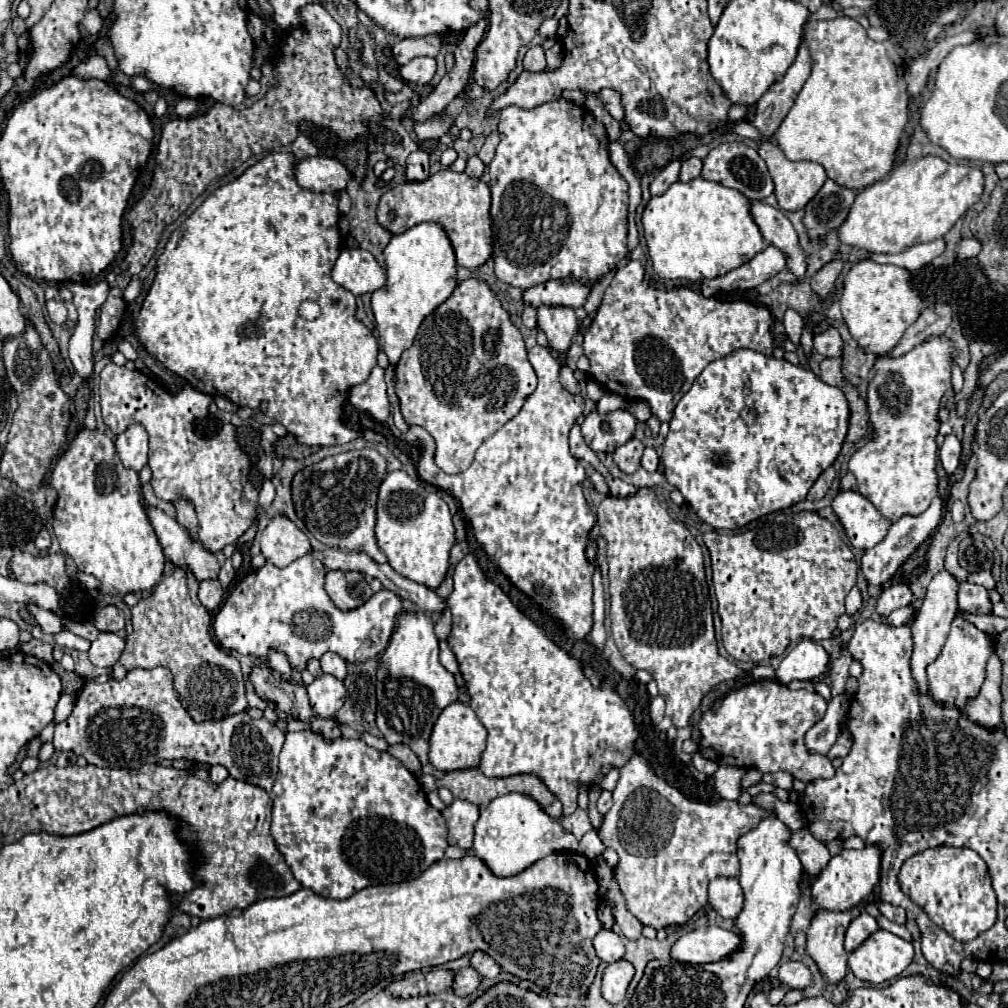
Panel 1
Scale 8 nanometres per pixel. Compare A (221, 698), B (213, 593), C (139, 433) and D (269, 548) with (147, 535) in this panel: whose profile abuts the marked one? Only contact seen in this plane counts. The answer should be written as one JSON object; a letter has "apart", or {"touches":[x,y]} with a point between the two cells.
{"A":{"touches":[158,582]},"B":"apart","C":{"touches":[121,461]},"D":"apart"}

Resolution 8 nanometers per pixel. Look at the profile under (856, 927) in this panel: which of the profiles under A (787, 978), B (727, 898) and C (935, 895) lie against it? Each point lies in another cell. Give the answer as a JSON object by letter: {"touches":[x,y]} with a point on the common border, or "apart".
{"A":"apart","B":"apart","C":"apart"}

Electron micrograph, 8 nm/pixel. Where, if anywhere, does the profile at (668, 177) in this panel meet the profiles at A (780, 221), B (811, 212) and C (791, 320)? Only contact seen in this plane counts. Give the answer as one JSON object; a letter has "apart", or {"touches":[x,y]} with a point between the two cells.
{"A":"apart","B":"apart","C":"apart"}

